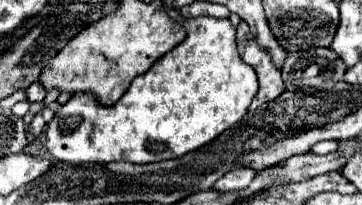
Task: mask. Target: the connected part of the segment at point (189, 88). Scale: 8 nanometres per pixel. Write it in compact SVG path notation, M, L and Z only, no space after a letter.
M179 19L187 37L153 67L135 77L113 107L101 107L89 95L73 95L45 131L51 157L67 163L155 163L177 159L243 119L257 95L257 75L237 51L235 25L229 19Z

